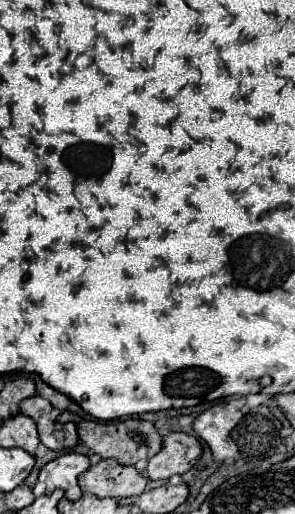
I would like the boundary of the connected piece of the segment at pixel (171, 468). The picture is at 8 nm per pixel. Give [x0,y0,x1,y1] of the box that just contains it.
[146,433,198,479]

